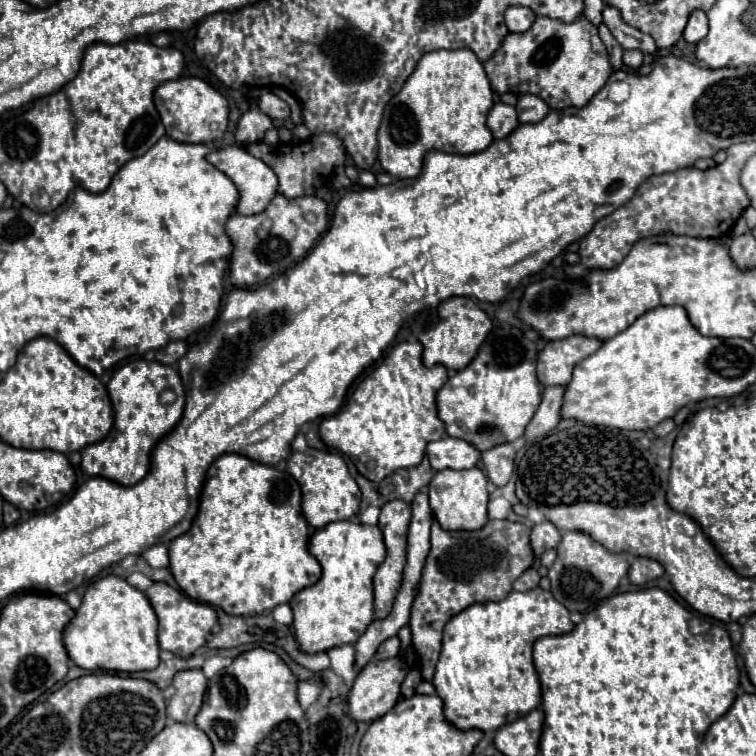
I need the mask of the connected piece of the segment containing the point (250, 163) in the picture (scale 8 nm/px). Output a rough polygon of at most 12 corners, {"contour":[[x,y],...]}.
{"contour":[[238,145],[206,159],[240,193],[238,215],[256,215],[276,195],[276,173]]}

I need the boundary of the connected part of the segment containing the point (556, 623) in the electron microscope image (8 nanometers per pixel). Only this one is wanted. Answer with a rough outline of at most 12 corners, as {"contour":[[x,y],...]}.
{"contour":[[542,587],[444,627],[446,719],[486,733],[542,703],[532,645],[572,629]]}

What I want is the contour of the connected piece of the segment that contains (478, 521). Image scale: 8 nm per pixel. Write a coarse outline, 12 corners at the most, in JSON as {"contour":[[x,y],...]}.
{"contour":[[480,467],[432,477],[430,507],[442,529],[488,523]]}

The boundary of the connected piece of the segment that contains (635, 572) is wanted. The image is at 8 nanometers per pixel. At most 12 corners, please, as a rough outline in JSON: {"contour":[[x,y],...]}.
{"contour":[[646,557],[632,559],[628,577],[634,585],[660,577],[664,567]]}

